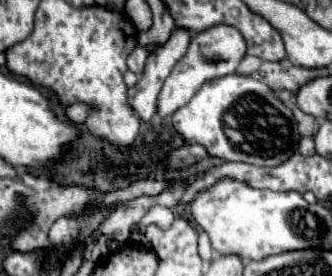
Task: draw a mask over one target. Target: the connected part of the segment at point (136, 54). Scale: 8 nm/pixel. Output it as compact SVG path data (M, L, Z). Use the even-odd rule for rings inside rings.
M136 48L130 56L128 56L128 70L132 70L134 74L142 74L144 72L144 64L148 58L148 50L146 48Z

